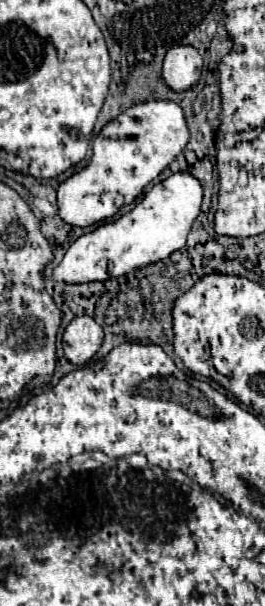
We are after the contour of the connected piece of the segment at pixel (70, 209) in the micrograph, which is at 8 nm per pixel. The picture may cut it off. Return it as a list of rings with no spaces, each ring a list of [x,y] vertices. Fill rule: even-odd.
[[[146,101],[132,105],[102,127],[92,143],[94,153],[90,163],[60,183],[58,215],[74,227],[88,227],[102,219],[110,219],[118,211],[116,197],[122,195],[124,205],[132,203],[144,187],[174,161],[174,157],[186,147],[188,139],[190,131],[178,103]]]

